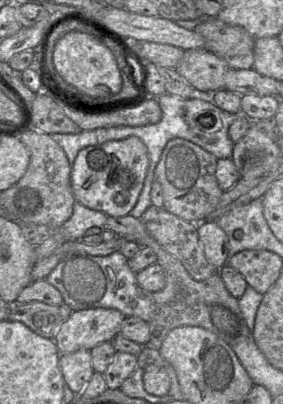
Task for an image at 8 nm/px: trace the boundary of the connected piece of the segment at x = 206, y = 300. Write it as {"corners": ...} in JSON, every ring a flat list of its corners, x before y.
{"corners":[[131,215,120,217,108,216,104,230,112,230,119,237,133,241,141,247,150,247,157,256,157,262,165,274,165,286,162,290,153,293,155,313,149,322,150,339,145,346,159,350,167,334,180,326,202,327,227,343,230,347,247,339,252,333,241,313,238,299,226,289,219,271,208,279,197,281,193,279,182,263,169,254,147,231,139,218]]}

